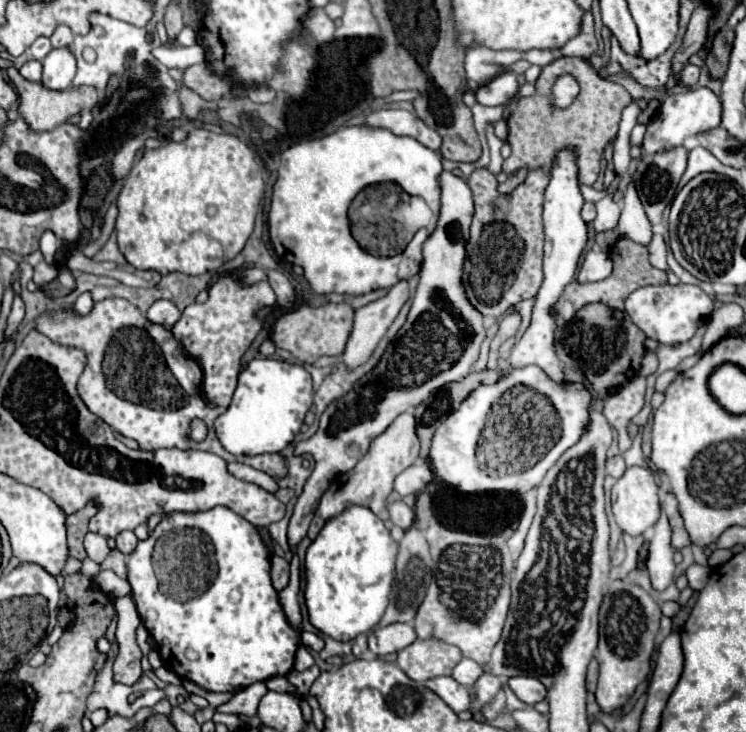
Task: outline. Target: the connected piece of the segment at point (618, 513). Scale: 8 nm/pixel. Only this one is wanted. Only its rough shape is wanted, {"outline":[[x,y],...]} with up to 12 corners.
{"outline":[[629,467],[611,491],[627,535],[659,519],[659,487],[645,467]]}

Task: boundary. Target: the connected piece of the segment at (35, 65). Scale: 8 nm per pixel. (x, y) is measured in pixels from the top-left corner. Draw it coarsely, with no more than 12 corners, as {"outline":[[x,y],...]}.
{"outline":[[27,61],[19,73],[27,81],[41,79],[41,63]]}

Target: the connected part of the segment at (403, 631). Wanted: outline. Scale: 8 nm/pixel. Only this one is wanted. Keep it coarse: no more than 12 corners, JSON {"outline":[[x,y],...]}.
{"outline":[[407,623],[377,627],[369,649],[377,657],[401,651],[415,635]]}

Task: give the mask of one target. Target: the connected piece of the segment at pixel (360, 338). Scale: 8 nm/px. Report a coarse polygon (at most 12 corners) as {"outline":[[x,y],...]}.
{"outline":[[407,281],[355,311],[353,333],[341,355],[363,365],[409,299]]}

